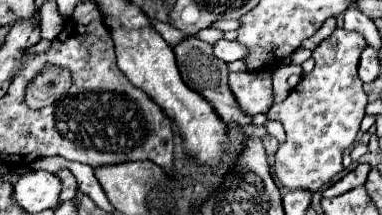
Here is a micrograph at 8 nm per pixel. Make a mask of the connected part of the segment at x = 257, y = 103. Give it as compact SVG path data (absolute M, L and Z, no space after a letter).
M231 73L229 75L229 87L241 105L241 109L247 115L257 115L267 111L273 105L273 87L271 87L271 75L265 73Z

